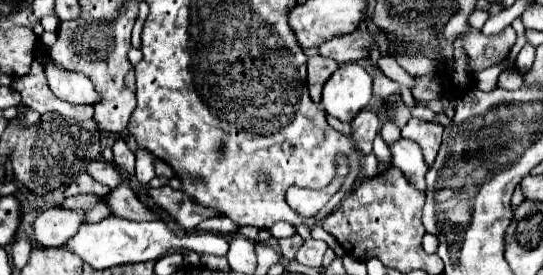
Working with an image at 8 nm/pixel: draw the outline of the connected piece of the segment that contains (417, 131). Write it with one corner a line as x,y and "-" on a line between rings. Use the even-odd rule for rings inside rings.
411,118
405,124
405,128
401,130
401,136
403,138
411,138
413,142
417,142
421,146
421,150
423,150
425,162
431,166
435,156
437,156
437,150
441,146
443,126
437,124
437,122
423,122
423,120

